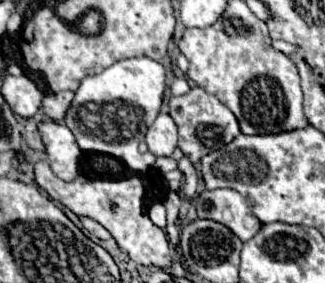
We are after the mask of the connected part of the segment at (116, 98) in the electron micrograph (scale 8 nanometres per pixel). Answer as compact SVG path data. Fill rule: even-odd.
M145 56L119 60L101 74L89 76L81 82L79 90L75 92L75 100L67 110L65 124L75 134L81 150L115 156L123 160L131 170L147 172L153 164L145 162L137 150L137 144L145 138L145 130L155 122L159 114L165 88L165 68L157 60ZM135 108L139 114L131 114Z

